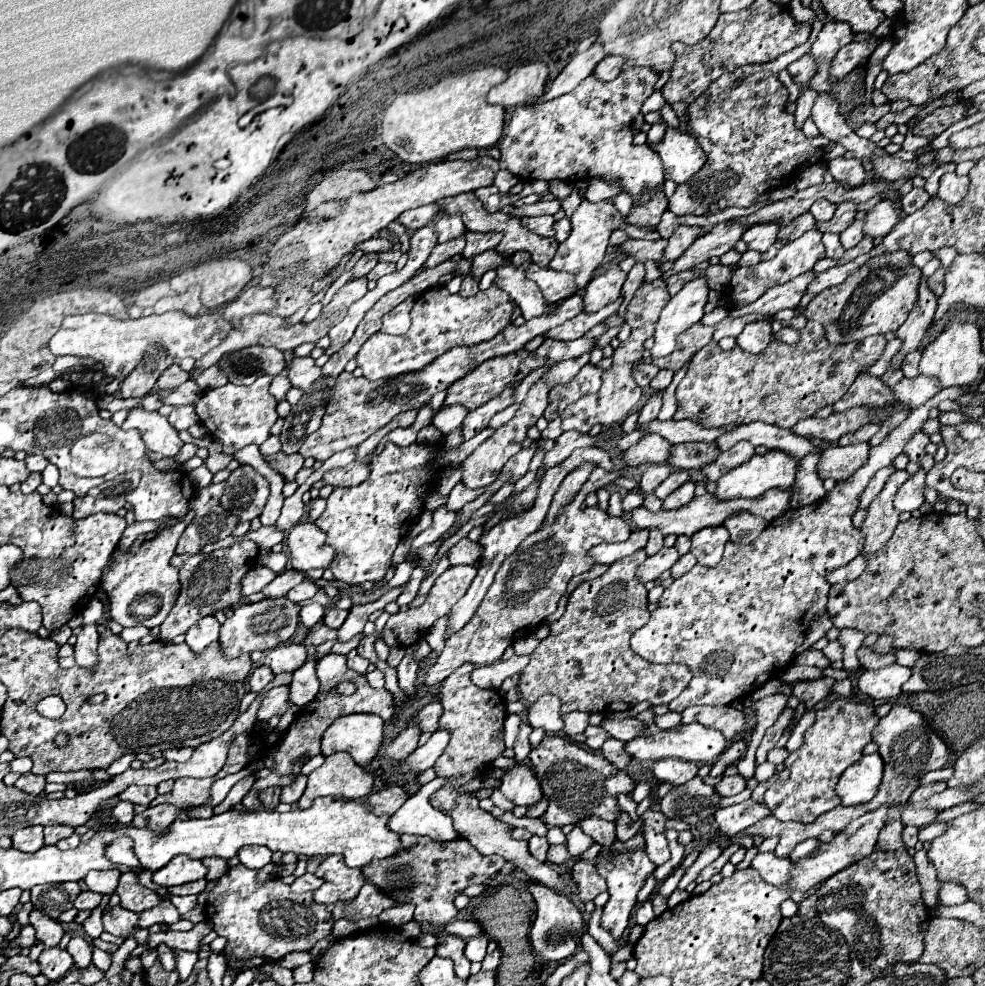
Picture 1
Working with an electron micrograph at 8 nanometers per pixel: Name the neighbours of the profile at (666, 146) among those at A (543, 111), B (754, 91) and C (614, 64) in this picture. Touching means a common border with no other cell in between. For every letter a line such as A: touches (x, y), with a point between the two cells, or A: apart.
A: touches (659, 158)
B: touches (703, 150)
C: apart

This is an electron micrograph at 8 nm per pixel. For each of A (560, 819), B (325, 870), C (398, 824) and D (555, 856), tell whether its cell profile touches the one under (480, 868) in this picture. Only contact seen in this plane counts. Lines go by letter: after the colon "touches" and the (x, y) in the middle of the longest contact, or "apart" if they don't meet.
A: apart
B: touches (363, 874)
C: touches (430, 837)
D: apart

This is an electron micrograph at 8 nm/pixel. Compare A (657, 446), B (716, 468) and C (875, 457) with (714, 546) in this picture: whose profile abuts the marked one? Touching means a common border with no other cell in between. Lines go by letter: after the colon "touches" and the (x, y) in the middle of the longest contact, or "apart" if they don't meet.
A: apart
B: apart
C: touches (719, 561)

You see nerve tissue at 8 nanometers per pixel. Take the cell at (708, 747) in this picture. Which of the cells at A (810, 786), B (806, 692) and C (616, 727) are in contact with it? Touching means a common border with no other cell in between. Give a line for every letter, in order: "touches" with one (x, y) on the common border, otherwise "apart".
A: apart
B: apart
C: touches (644, 730)

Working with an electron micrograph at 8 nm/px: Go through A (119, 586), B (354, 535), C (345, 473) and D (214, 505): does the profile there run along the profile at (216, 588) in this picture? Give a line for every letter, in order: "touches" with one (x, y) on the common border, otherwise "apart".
A: touches (179, 589)
B: apart
C: apart
D: touches (187, 553)

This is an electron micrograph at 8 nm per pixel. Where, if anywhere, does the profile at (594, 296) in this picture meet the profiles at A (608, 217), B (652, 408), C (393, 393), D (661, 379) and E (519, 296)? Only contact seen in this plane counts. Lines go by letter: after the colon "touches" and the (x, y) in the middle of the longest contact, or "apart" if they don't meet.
A: touches (587, 283)
B: apart
C: touches (583, 301)
D: apart
E: apart

